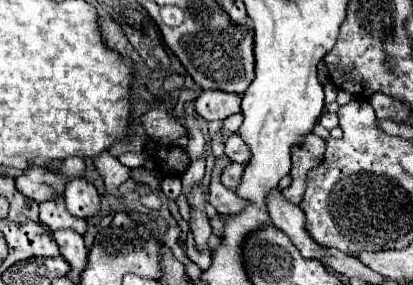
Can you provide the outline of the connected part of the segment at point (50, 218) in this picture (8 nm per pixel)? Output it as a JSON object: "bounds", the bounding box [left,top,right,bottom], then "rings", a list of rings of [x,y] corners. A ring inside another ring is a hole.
{"bounds":[39,197,87,235],"rings":[[[61,197],[53,199],[49,203],[41,203],[39,211],[41,211],[39,213],[41,223],[47,223],[51,231],[57,231],[57,229],[75,229],[79,235],[87,233],[87,223],[83,219],[73,217],[65,209],[65,201]]]}

